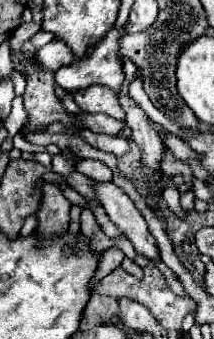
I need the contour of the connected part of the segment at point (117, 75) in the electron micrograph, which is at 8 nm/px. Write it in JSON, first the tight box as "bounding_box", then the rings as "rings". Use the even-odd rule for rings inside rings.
{"bounding_box":[55,28,125,92],"rings":[[[113,28],[99,44],[95,44],[85,60],[75,58],[73,64],[57,70],[55,82],[69,92],[89,88],[91,84],[105,84],[119,92],[119,86],[125,78],[119,60],[119,36],[121,32]]]}

